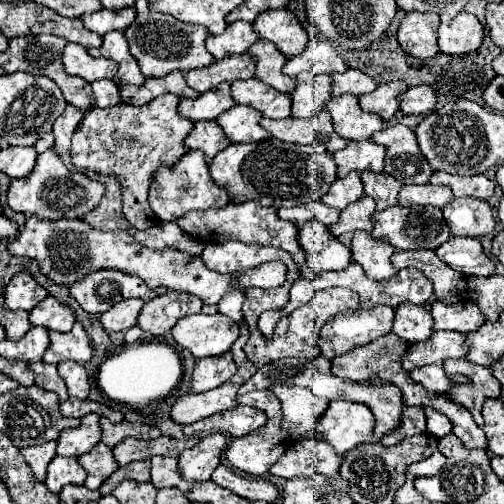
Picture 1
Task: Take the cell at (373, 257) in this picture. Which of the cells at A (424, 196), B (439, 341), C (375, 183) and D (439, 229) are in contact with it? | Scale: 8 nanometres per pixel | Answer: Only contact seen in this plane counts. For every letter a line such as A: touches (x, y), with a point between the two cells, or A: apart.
A: apart
B: apart
C: apart
D: touches (382, 240)

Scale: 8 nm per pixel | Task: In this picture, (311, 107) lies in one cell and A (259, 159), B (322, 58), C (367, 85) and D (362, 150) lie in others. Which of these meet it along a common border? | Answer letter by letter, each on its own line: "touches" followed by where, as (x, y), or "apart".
A: apart
B: touches (312, 73)
C: touches (330, 85)
D: apart

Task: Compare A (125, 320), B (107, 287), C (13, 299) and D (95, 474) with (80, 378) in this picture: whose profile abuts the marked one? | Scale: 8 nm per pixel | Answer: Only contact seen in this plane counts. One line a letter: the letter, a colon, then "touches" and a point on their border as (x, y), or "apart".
A: apart
B: apart
C: apart
D: apart

